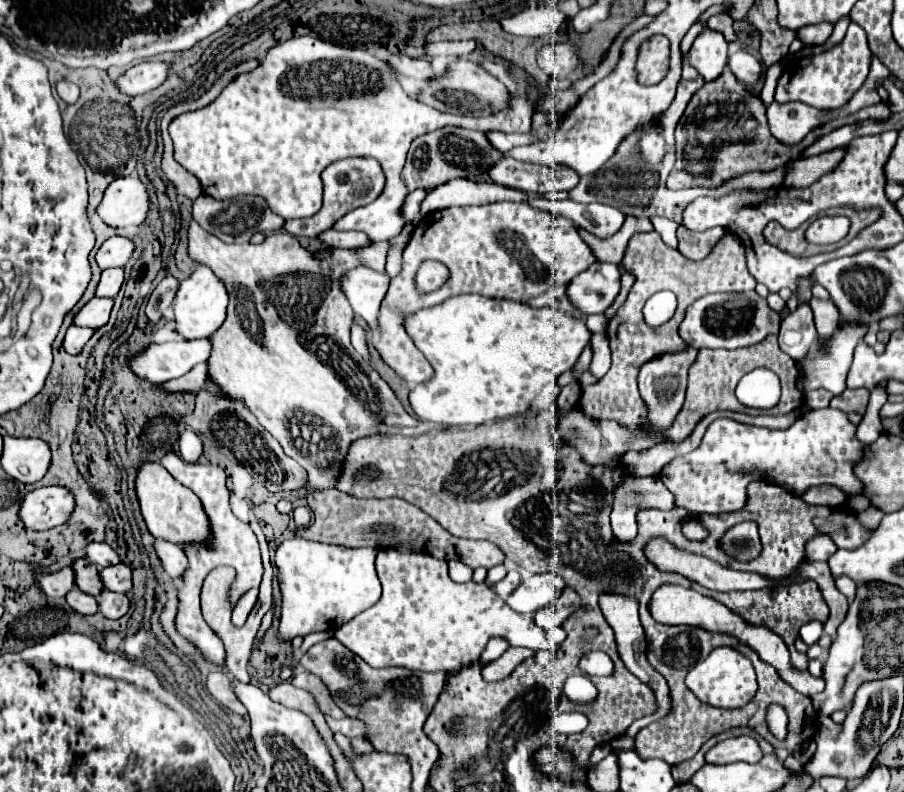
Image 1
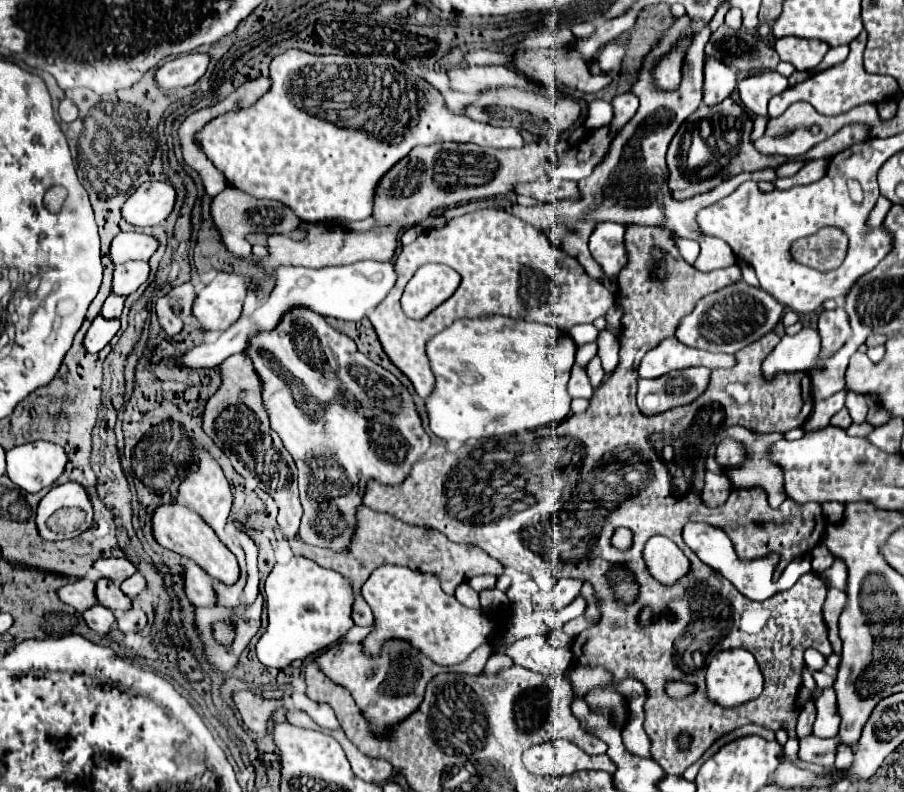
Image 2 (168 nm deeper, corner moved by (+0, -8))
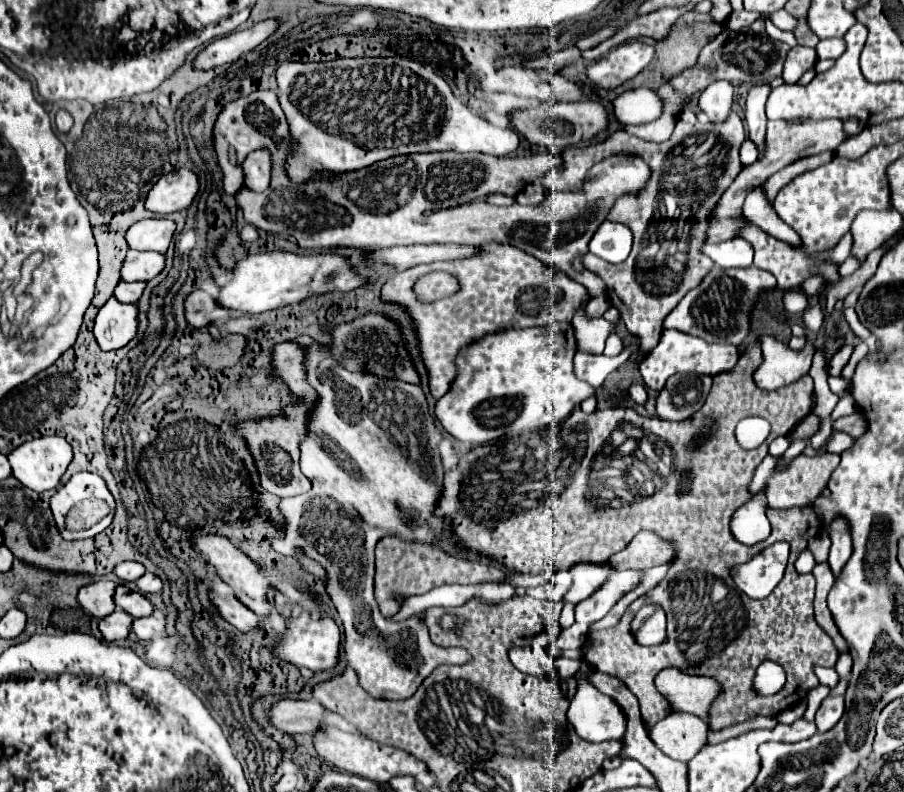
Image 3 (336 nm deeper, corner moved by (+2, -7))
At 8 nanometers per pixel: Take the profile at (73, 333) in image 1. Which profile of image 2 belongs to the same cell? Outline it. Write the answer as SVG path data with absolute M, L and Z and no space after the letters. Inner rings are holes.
M98 315L98 317L92 321L92 325L90 325L88 333L86 333L86 339L84 339L86 349L88 349L90 353L98 353L100 349L104 349L104 347L112 341L112 337L114 337L118 331L120 331L120 317L106 319L106 317Z

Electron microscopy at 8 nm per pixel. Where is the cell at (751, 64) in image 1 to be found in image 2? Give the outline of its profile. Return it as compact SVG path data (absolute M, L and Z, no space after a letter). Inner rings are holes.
M764 71L762 75L750 75L738 81L738 91L744 107L752 115L768 117L768 101L788 87L788 79L776 71Z

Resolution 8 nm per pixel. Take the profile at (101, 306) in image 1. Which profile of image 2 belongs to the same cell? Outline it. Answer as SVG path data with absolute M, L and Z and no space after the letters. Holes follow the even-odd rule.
M112 293L112 295L106 299L104 307L102 307L102 315L106 315L106 319L120 317L120 313L122 313L122 309L124 309L124 301L126 301L126 295L116 295L116 293Z

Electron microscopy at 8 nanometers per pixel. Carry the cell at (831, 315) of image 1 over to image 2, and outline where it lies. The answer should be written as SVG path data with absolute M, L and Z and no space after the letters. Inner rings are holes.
M842 305L820 315L818 333L822 337L822 351L818 357L832 355L834 351L838 351L840 345L846 343L846 339L850 337L850 321Z

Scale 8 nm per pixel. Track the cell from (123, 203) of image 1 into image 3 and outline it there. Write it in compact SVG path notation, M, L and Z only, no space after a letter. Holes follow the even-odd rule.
M188 168L164 174L144 200L144 208L154 214L172 214L192 204L198 192L198 178Z

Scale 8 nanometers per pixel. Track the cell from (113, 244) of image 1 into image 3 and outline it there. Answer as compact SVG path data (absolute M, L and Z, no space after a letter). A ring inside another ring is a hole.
M150 218L150 220L140 220L140 222L132 224L126 230L124 238L128 242L128 248L152 250L152 252L164 254L168 250L168 246L170 246L174 230L176 230L174 222Z

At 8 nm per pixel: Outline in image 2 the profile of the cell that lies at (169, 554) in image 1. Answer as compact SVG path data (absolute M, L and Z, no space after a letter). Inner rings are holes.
M186 559L184 565L186 565L184 581L186 581L186 593L190 603L194 603L196 607L216 607L218 597L214 591L214 579L194 561Z

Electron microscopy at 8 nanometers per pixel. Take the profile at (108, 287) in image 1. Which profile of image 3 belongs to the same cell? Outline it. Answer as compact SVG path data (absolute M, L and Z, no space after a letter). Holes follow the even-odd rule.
M128 250L120 276L124 282L148 282L164 268L164 254Z

